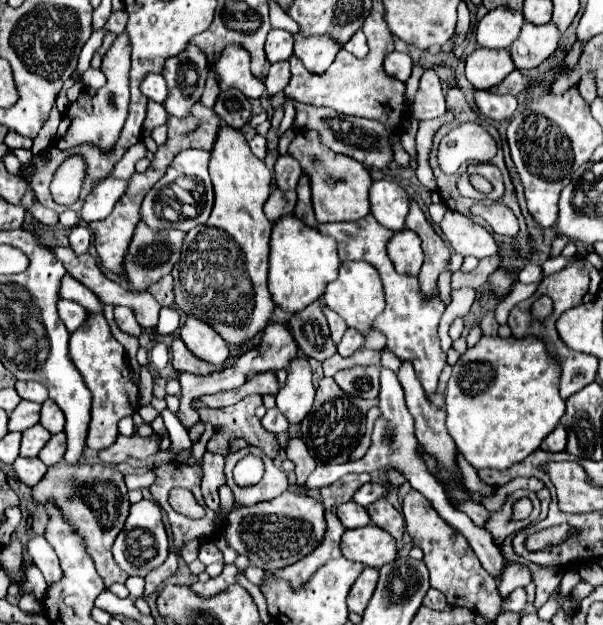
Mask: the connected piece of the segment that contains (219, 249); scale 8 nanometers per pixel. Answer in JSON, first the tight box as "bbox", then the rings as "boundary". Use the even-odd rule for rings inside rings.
{"bbox":[173,124,275,348],"boundary":[[[221,124],[221,132],[211,150],[209,174],[215,188],[215,206],[209,220],[193,230],[189,230],[179,262],[173,268],[175,278],[175,302],[177,306],[199,320],[211,324],[231,348],[249,344],[257,332],[261,332],[271,318],[275,308],[267,290],[267,270],[269,270],[269,236],[273,224],[263,214],[263,204],[269,198],[271,172],[263,160],[259,160],[245,136],[227,124]]]}

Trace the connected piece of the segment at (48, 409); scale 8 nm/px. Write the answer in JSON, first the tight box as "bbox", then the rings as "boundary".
{"bbox":[41,400,65,434],"boundary":[[[47,400],[43,402],[43,410],[41,410],[41,426],[45,426],[51,434],[57,434],[57,432],[63,432],[65,428],[65,416],[61,412],[61,408],[53,402],[53,400]]]}

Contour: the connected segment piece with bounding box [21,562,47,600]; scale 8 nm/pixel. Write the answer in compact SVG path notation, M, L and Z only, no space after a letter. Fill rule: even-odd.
M29 562L27 570L25 570L25 576L27 576L27 582L21 586L22 595L32 592L37 600L44 598L47 584L45 584L45 578L41 576L41 570L35 564Z

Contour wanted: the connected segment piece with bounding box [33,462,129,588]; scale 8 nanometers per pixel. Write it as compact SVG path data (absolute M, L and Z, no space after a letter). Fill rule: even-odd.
M57 464L51 466L47 476L33 486L33 498L41 504L47 500L55 500L61 510L65 512L65 518L81 532L81 536L87 542L87 552L93 556L93 562L97 566L99 576L103 578L105 586L115 582L125 582L129 576L123 572L117 562L113 560L111 546L117 534L121 532L127 514L129 514L129 498L127 498L127 486L123 482L123 474L115 466L105 464L79 464L79 466L67 466Z

